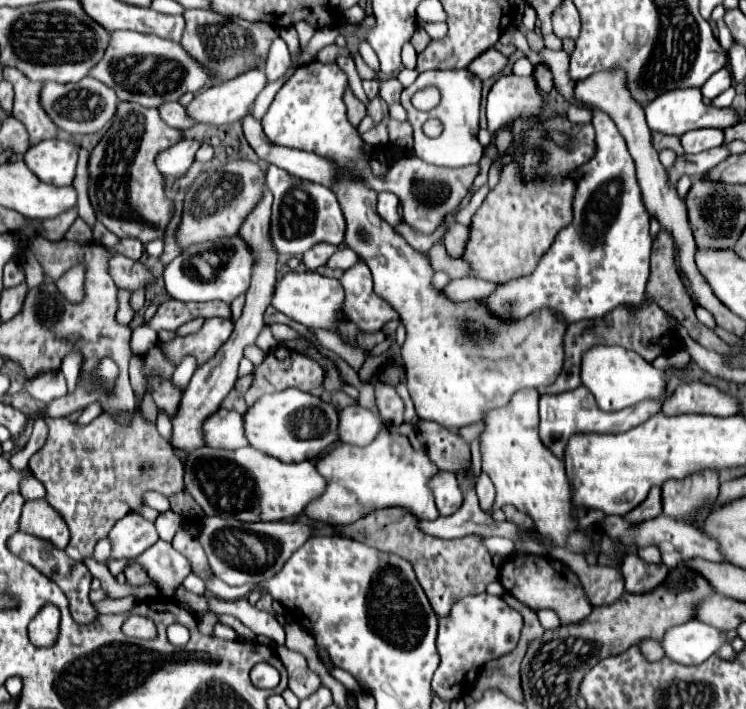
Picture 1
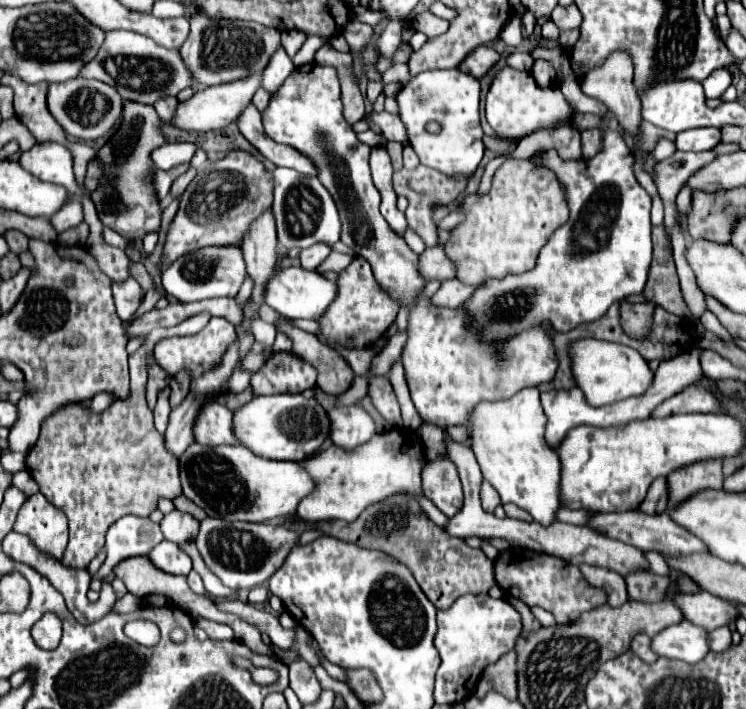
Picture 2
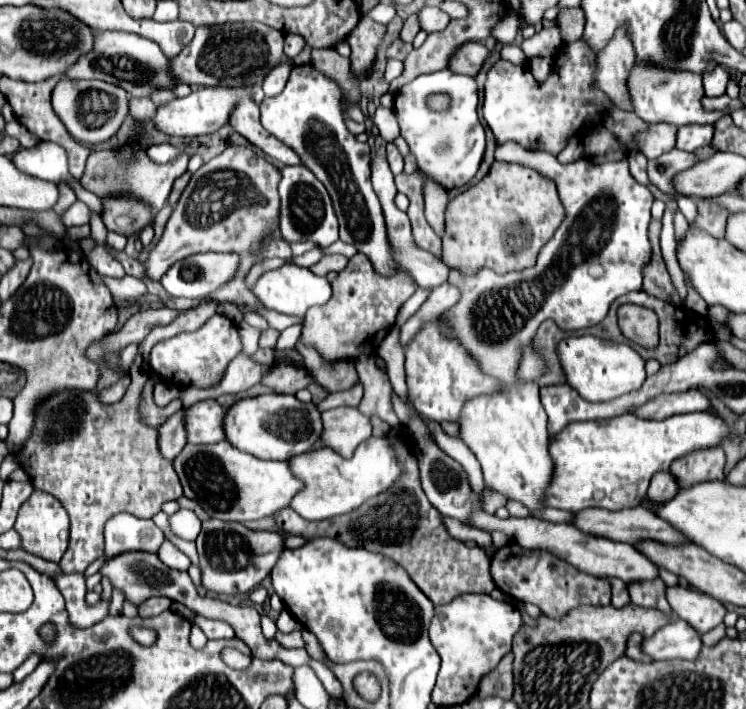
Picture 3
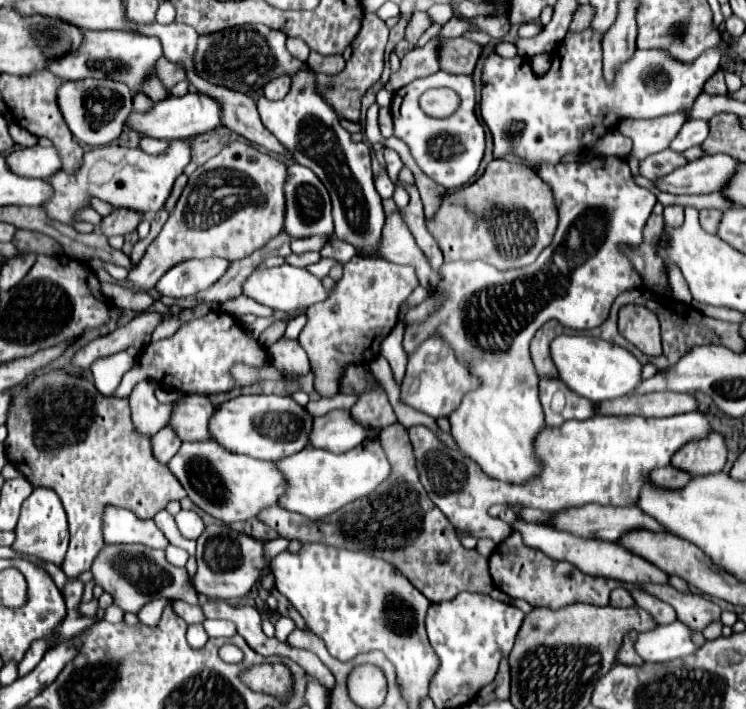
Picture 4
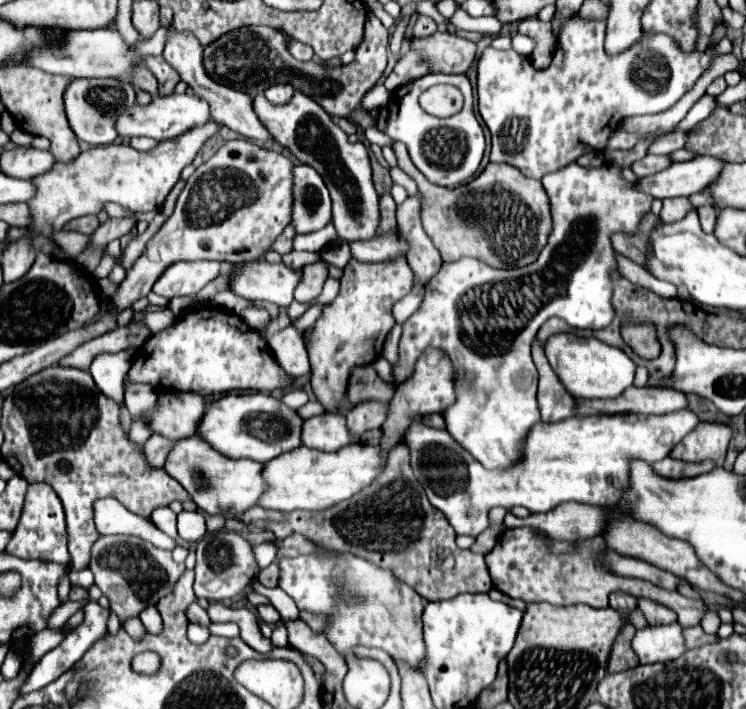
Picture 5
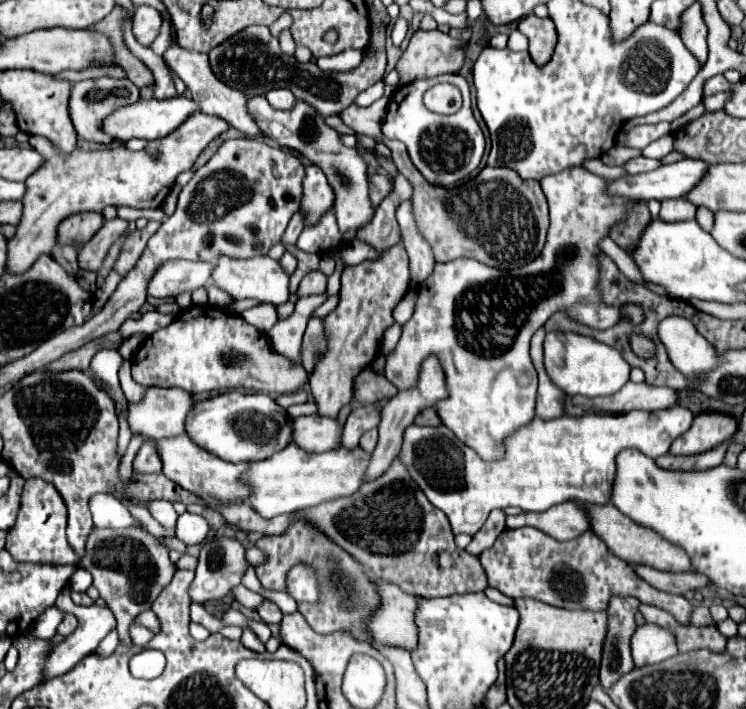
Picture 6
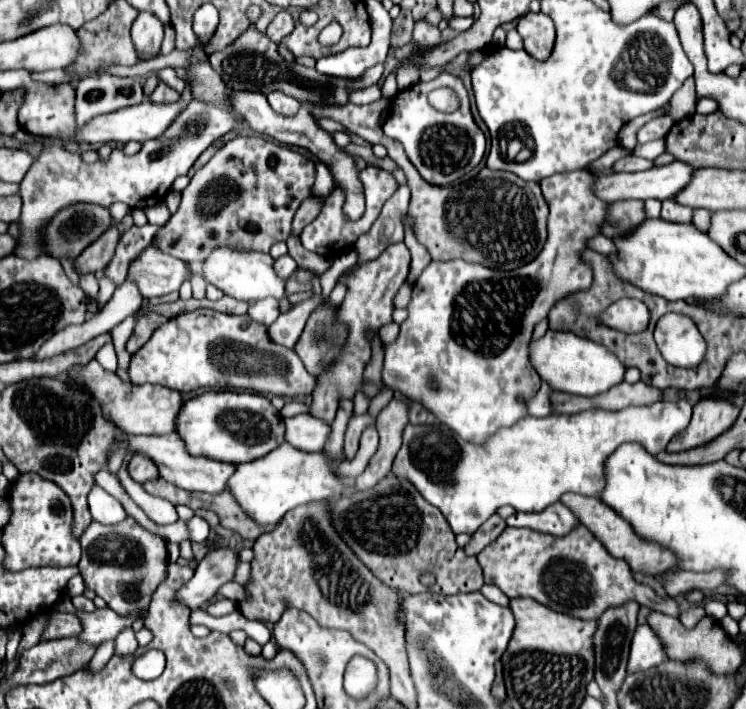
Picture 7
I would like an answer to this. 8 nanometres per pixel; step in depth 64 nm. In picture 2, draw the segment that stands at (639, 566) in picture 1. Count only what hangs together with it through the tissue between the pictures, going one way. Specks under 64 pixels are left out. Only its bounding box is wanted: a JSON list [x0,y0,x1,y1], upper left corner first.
[626,570,668,600]

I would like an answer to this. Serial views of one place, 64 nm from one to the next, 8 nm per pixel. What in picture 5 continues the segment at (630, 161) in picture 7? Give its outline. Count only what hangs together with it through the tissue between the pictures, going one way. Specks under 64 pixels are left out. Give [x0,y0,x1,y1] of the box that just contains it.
[632,154,674,176]

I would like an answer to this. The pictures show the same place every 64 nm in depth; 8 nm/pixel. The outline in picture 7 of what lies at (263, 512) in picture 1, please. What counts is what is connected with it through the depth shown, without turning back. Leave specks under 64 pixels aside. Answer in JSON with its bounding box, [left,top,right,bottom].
[128,432,236,494]

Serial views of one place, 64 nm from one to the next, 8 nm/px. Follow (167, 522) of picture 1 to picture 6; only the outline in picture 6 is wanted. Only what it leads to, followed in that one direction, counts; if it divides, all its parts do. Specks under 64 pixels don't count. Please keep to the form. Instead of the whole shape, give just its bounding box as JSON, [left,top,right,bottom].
[176,512,208,546]

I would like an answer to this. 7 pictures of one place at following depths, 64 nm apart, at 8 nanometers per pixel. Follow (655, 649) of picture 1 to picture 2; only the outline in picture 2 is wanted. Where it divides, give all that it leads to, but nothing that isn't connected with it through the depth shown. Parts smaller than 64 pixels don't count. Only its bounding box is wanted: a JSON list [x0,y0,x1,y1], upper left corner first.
[630,634,656,664]

